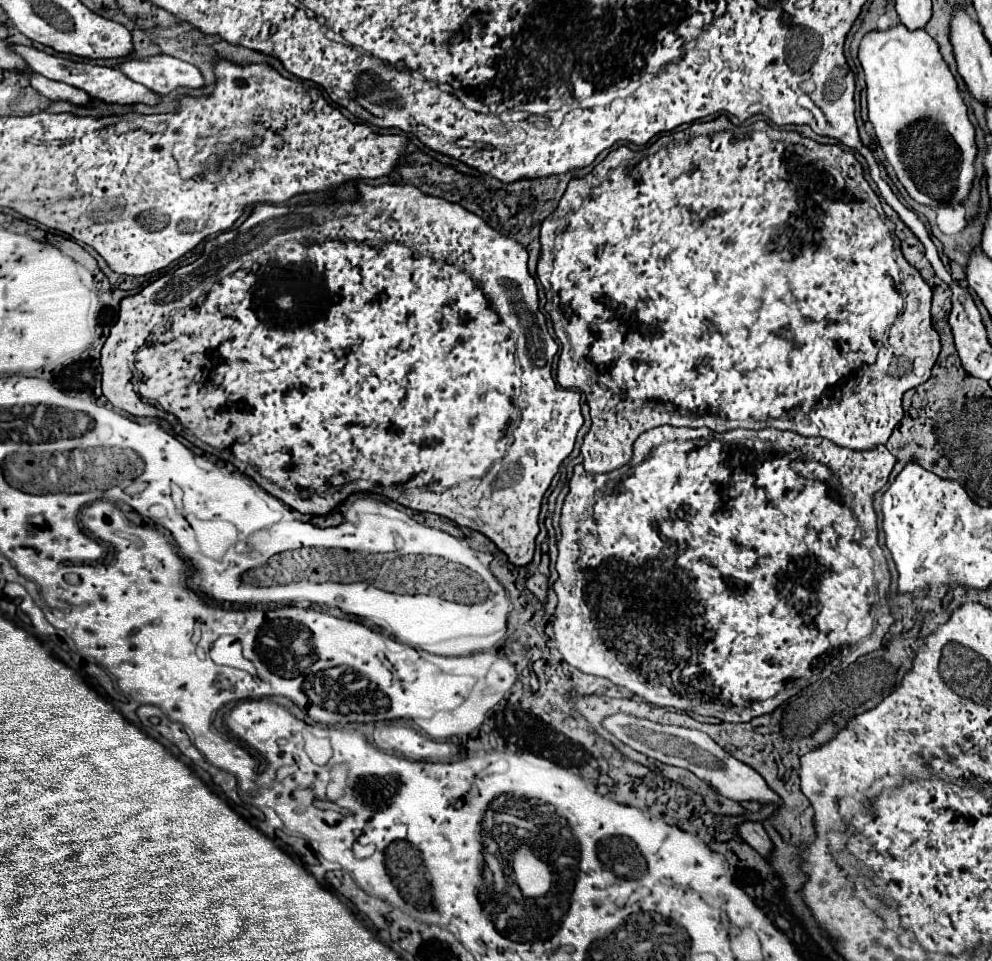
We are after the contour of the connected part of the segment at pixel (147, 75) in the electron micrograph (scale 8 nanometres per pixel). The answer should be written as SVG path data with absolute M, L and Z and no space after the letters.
M167 55L145 59L125 59L117 65L131 81L149 87L155 93L171 93L175 87L203 87L203 77L197 67Z

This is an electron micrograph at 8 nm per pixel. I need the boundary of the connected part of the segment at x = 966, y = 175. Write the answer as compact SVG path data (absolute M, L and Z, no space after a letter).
M895 25L865 33L859 43L857 57L867 83L869 121L873 123L877 141L905 191L921 205L961 203L967 197L975 177L975 129L967 117L967 105L959 97L957 81L939 53L937 41L927 35L925 29L911 31L903 25Z

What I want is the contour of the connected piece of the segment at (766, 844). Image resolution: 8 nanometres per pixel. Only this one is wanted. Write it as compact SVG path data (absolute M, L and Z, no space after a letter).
M747 821L747 823L739 825L739 835L741 835L743 841L749 843L759 855L767 857L769 853L773 853L773 843L771 843L771 839L769 839L769 835L767 835L767 831L763 829L761 823L751 823L751 821Z

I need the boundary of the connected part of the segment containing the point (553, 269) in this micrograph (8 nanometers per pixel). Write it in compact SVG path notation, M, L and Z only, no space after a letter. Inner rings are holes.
M719 115L711 121L705 121L705 123L693 123L691 127L687 127L685 131L677 131L677 133L667 133L663 137L659 137L655 143L651 143L649 147L641 147L637 149L637 157L631 161L631 163L623 163L619 167L615 167L615 159L603 159L599 165L593 167L593 171L585 177L573 177L563 193L563 199L559 201L557 209L541 223L541 257L539 257L539 263L537 263L537 275L539 275L539 281L541 285L545 287L545 293L551 295L551 309L545 307L545 311L551 315L563 315L563 319L555 319L551 317L553 321L553 329L557 333L557 339L561 341L561 355L559 355L559 363L557 363L557 381L561 383L561 387L573 387L573 389L579 389L587 395L587 403L591 407L591 429L589 433L585 435L583 439L583 445L581 445L581 457L583 457L583 467L587 473L611 473L611 471L617 471L621 469L623 465L627 465L631 461L631 455L633 455L633 443L637 441L637 437L641 433L645 433L647 429L653 429L657 425L675 425L675 411L683 411L683 415L697 415L697 413L705 413L701 415L701 419L697 419L697 423L689 423L689 425L695 425L695 427L709 427L717 433L725 433L725 431L731 431L731 429L767 429L767 427L773 427L773 429L783 429L783 431L795 431L799 435L817 435L817 437L825 437L829 441L833 441L835 445L843 445L843 447L849 447L849 449L857 449L857 451L869 451L871 447L877 447L877 445L885 445L893 427L901 421L903 417L903 407L901 407L901 399L903 399L903 393L911 387L917 387L921 383L925 383L931 375L931 369L937 361L937 355L939 355L939 349L941 349L941 343L939 343L939 333L935 331L933 327L933 321L931 321L931 287L921 279L921 275L917 273L915 267L911 267L905 257L903 257L901 251L901 241L897 239L895 235L895 225L889 221L889 217L885 215L885 211L881 209L881 203L879 203L879 197L875 195L875 191L871 189L871 185L865 181L863 177L863 167L861 163L855 159L855 155L851 151L843 151L839 145L823 145L823 143L817 143L809 137L803 137L799 135L797 131L785 131L785 129L775 129L771 127L767 121L755 121L751 125L733 125L725 115ZM649 401L657 401L657 407L647 407Z

